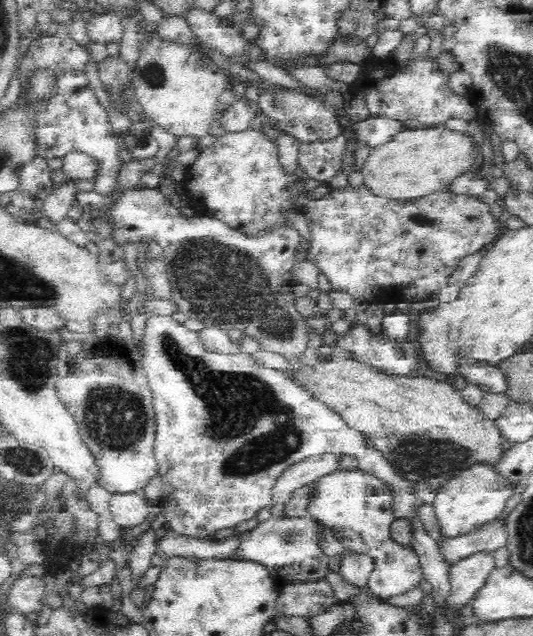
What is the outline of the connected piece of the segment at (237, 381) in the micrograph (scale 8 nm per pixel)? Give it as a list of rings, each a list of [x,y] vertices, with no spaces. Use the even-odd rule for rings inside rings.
[[[151,316],[151,318],[148,318],[142,335],[142,342],[143,354],[139,357],[138,364],[148,379],[148,386],[152,392],[153,410],[155,411],[156,437],[154,440],[154,453],[155,458],[158,460],[158,475],[161,477],[161,480],[163,480],[163,494],[159,497],[159,500],[160,504],[164,507],[166,522],[172,532],[190,537],[213,538],[215,532],[219,532],[219,530],[223,530],[223,528],[235,527],[238,523],[245,522],[245,520],[257,518],[257,514],[259,514],[263,508],[271,508],[274,505],[275,484],[277,484],[277,480],[281,478],[287,468],[291,468],[294,464],[307,458],[325,453],[341,453],[342,455],[349,454],[355,456],[358,460],[359,470],[374,473],[375,476],[387,481],[387,483],[393,484],[395,486],[395,515],[393,517],[408,515],[412,506],[417,502],[415,495],[411,493],[411,483],[403,479],[399,471],[396,471],[388,464],[383,454],[376,448],[368,448],[365,445],[363,434],[347,426],[340,414],[333,412],[327,404],[317,399],[313,391],[303,386],[301,382],[294,380],[291,374],[287,374],[282,370],[265,368],[265,365],[259,364],[257,358],[253,358],[252,355],[248,355],[244,352],[229,356],[229,370],[219,370],[221,364],[223,364],[223,360],[209,362],[209,364],[213,364],[213,366],[209,366],[209,364],[207,364],[207,360],[209,360],[207,356],[211,356],[211,352],[203,346],[203,343],[198,337],[198,331],[193,330],[192,327],[178,323],[171,316]]]

